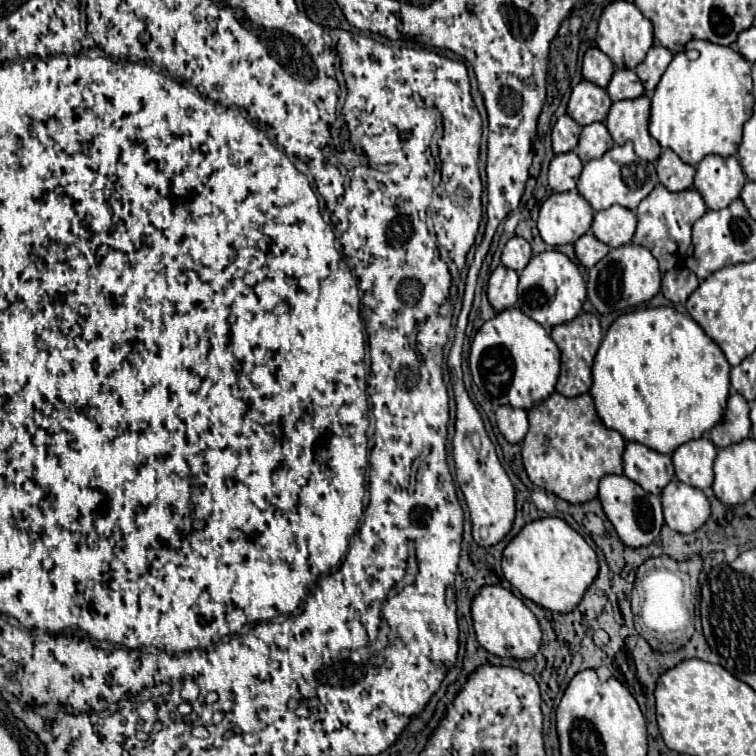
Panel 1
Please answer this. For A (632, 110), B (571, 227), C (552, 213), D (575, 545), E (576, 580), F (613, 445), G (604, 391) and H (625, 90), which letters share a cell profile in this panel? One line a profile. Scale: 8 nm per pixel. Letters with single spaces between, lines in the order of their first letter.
A
B C
D E
F
G
H

